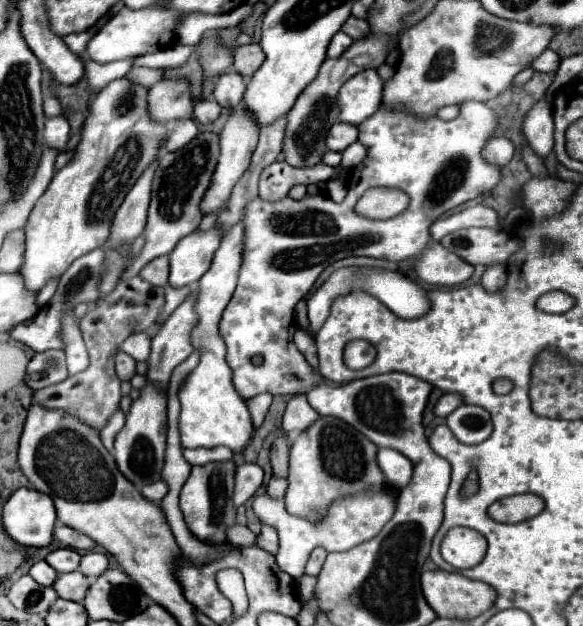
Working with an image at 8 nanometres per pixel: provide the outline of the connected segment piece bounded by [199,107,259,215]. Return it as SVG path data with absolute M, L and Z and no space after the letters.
M237 107L229 121L225 123L225 129L223 133L219 135L221 137L221 155L219 155L219 161L217 161L217 167L213 171L213 177L211 177L211 183L201 199L201 213L203 215L211 215L215 211L219 211L227 199L231 197L231 191L235 187L235 183L241 179L241 175L247 171L249 163L251 163L251 155L257 147L257 137L259 137L259 131L253 127L253 119L249 119L249 115L241 115L241 107Z

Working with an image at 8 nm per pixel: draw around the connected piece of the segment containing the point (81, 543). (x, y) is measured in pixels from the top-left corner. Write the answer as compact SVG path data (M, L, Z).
M57 525L53 531L53 537L59 539L65 547L71 547L77 551L91 551L93 549L93 541L87 535L79 533L67 525Z

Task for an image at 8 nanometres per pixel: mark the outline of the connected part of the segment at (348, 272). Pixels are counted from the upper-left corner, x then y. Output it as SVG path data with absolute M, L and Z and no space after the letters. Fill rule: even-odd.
M347 267L347 269L335 271L335 273L327 279L327 283L307 301L307 307L309 307L309 329L311 329L311 331L307 331L307 333L309 333L309 335L315 335L315 333L321 329L321 325L325 323L333 299L335 299L337 295L349 293L349 291L353 291L353 289L363 289L363 291L375 295L377 299L381 299L381 301L383 301L397 317L401 317L401 319L417 319L417 317L423 317L423 315L429 311L429 307L431 307L429 297L427 297L427 291L425 291L421 285L417 285L415 281L409 281L409 279L407 279L405 275L401 275L401 273L391 273L391 271L383 271L383 269L363 269L363 271L359 271L359 269L355 269L355 267Z

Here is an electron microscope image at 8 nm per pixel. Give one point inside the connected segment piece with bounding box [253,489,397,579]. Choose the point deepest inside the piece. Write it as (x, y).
(355, 520)

